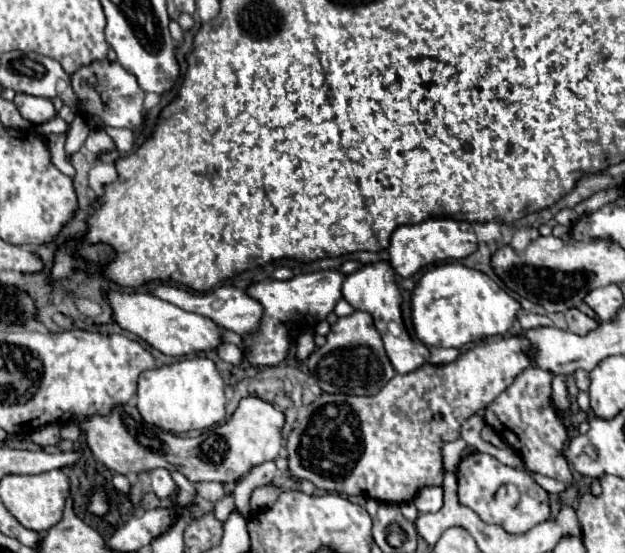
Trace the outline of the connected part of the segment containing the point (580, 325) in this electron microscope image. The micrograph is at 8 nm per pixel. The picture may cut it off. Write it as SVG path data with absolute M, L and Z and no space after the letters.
M570 309L566 313L566 321L568 321L568 329L576 335L588 335L590 331L594 331L598 327L598 323L594 319L588 319L582 311L578 309Z

